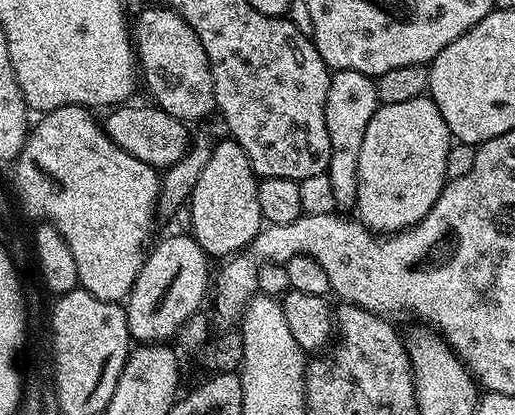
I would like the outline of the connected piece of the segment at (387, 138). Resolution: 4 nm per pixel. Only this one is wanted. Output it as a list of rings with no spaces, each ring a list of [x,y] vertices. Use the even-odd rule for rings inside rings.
[[[426,96],[379,106],[360,146],[357,219],[375,234],[403,232],[420,223],[448,182],[446,163],[451,143],[440,110]]]

